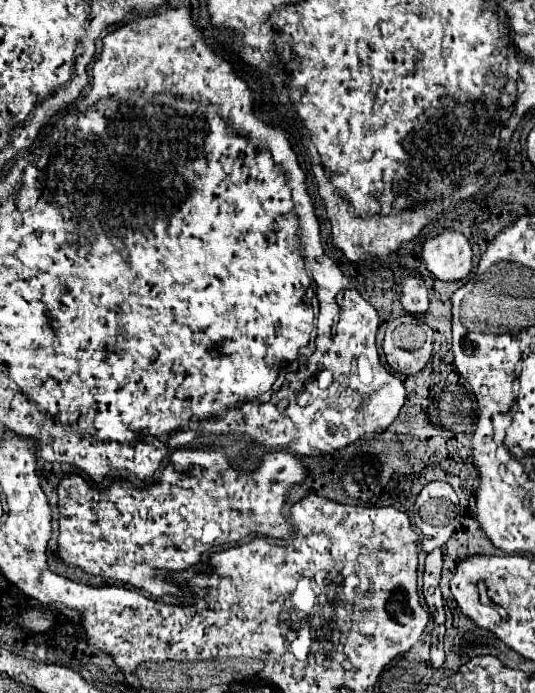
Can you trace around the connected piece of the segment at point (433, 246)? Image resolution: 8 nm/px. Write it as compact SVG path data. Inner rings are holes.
M456 231L428 239L422 249L428 271L440 281L462 281L472 271L472 249L468 239Z

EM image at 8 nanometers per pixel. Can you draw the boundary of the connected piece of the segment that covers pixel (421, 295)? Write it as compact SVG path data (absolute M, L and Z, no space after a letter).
M408 277L402 289L402 305L412 315L424 315L428 311L428 289L422 279Z

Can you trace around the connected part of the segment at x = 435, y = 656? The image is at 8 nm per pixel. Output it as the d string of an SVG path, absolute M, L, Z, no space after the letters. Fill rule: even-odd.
M432 645L430 649L430 665L433 668L440 668L445 662L443 645Z

